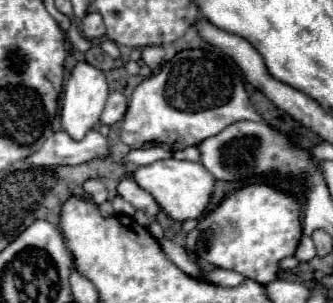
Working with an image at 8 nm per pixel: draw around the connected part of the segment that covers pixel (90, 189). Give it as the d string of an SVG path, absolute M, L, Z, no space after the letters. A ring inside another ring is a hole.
M87 179L85 183L83 183L83 193L85 193L85 197L89 199L89 201L93 201L93 203L103 203L103 201L107 201L107 197L109 197L109 193L107 193L107 187L99 181L99 179Z

